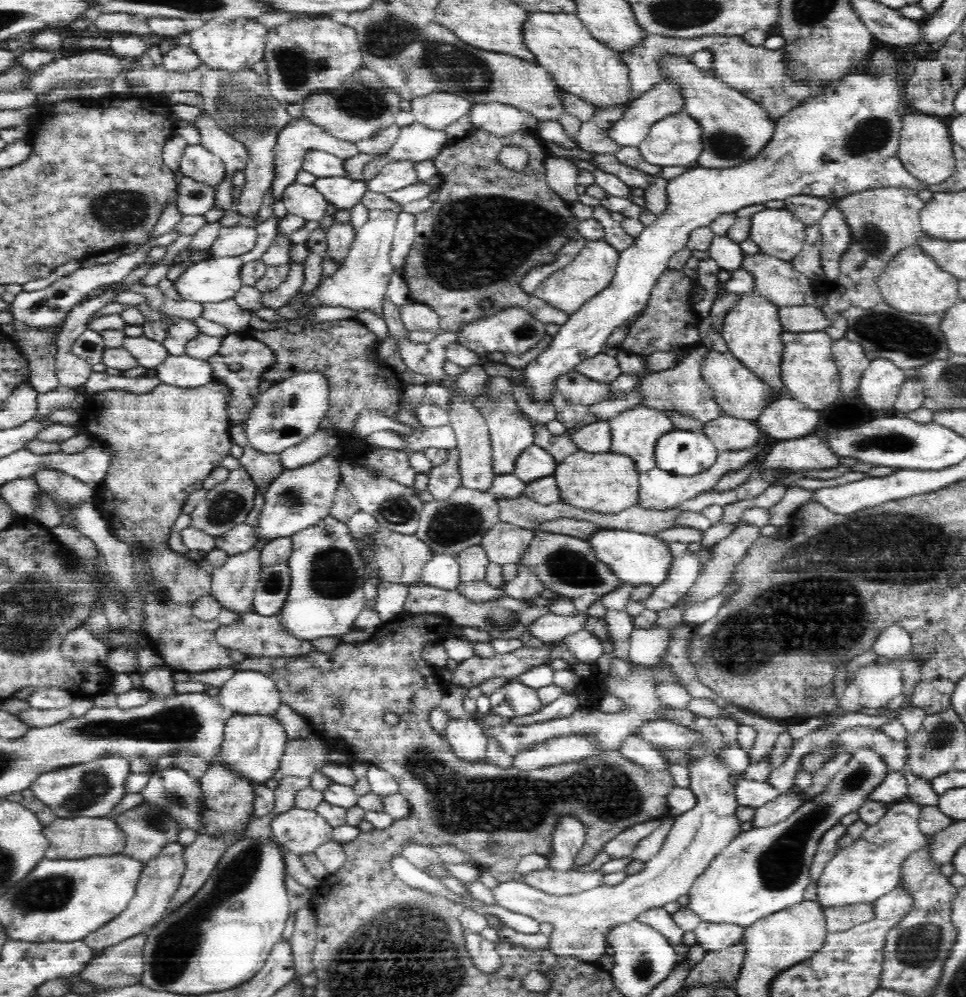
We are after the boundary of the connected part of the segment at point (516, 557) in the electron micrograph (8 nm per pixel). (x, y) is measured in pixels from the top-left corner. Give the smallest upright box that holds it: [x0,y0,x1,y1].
[480,520,535,564]

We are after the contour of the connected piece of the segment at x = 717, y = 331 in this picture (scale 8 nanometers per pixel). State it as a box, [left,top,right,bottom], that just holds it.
[699,293,744,353]

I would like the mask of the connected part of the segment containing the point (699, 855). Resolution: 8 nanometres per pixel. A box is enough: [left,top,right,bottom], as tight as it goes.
[492,743,745,962]

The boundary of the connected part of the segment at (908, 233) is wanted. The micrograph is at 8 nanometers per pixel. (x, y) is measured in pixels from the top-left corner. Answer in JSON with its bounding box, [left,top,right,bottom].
[818,187,924,341]

